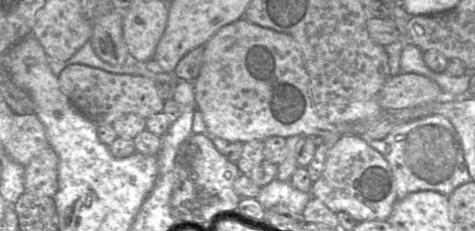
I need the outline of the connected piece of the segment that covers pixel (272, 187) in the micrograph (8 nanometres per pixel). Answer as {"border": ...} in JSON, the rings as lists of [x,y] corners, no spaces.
{"border":[[[273,180],[270,184],[261,187],[256,199],[266,209],[277,205],[284,205],[297,213],[302,213],[304,207],[313,196],[294,188],[289,181]]]}

